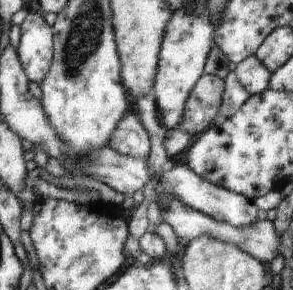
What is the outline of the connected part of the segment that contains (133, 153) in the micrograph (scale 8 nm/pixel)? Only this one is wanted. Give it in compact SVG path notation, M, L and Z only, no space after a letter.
M129 111L124 114L124 117L116 127L115 133L112 135L109 147L121 155L148 159L150 154L149 134L141 125L135 111Z

